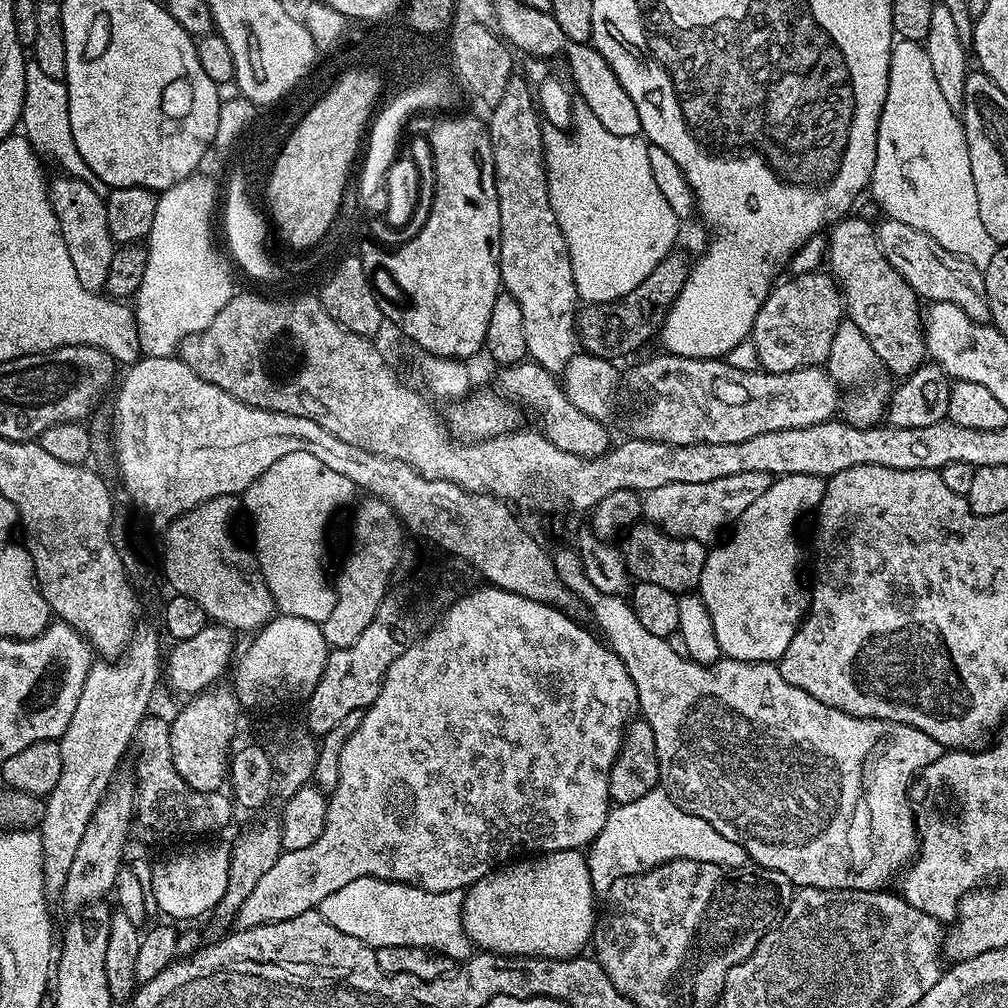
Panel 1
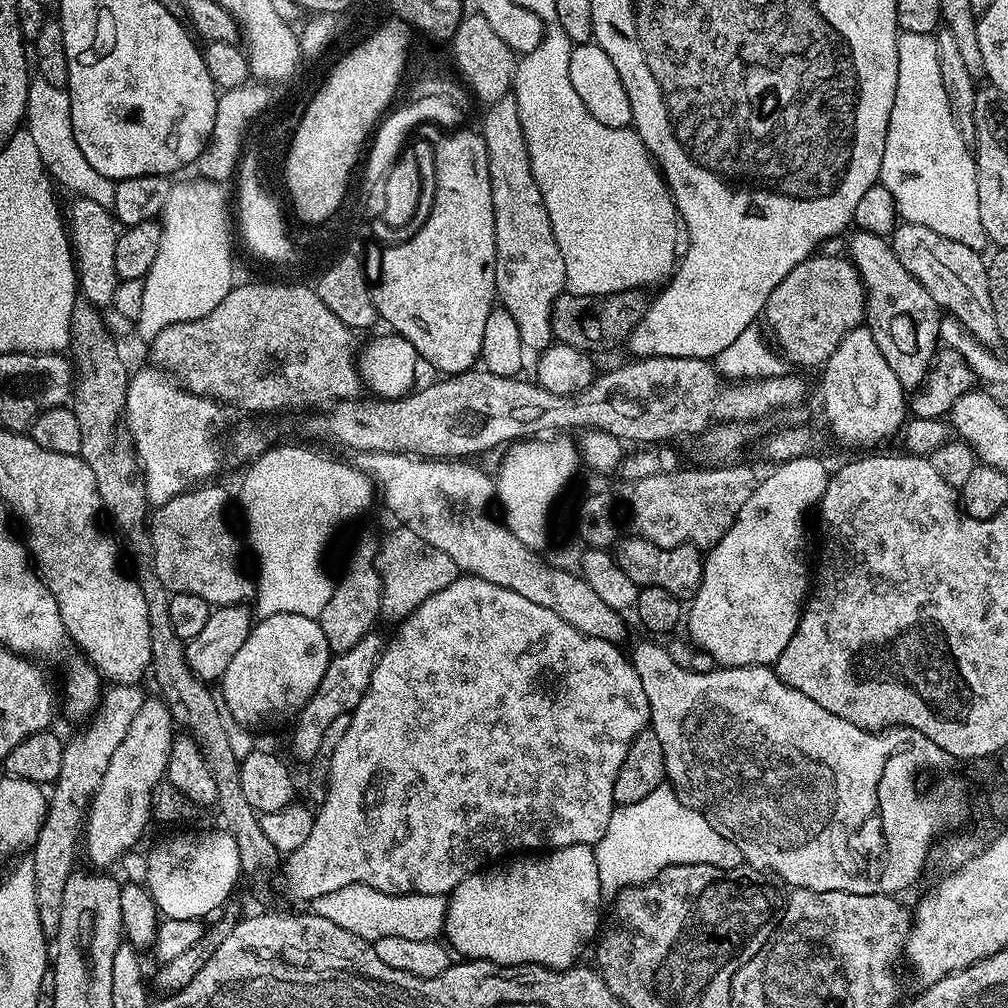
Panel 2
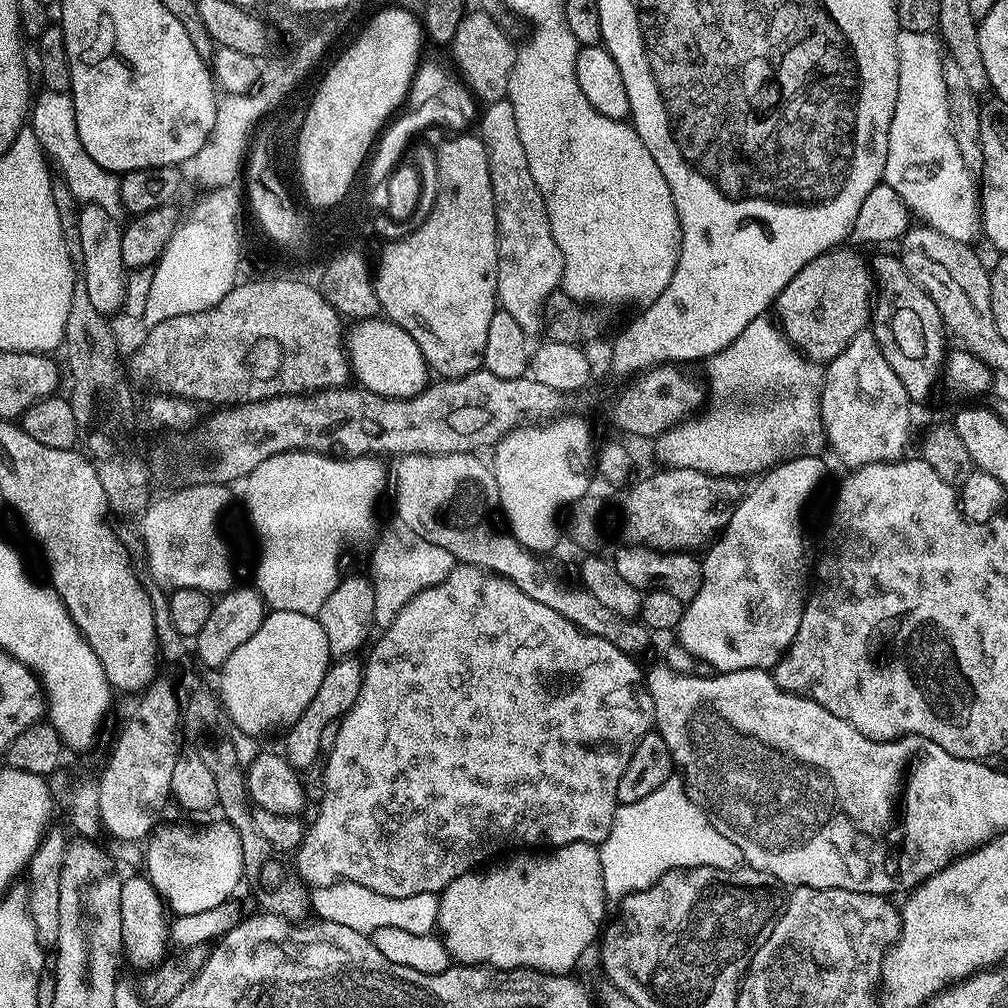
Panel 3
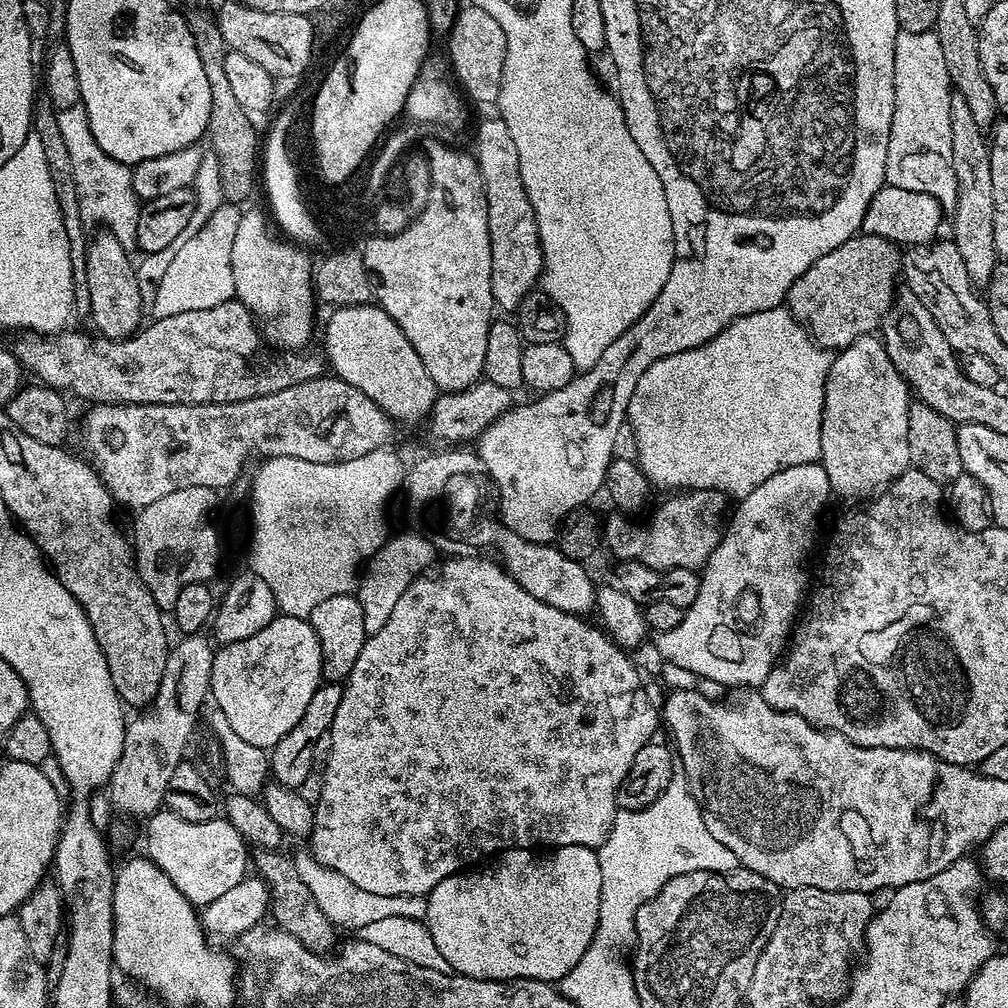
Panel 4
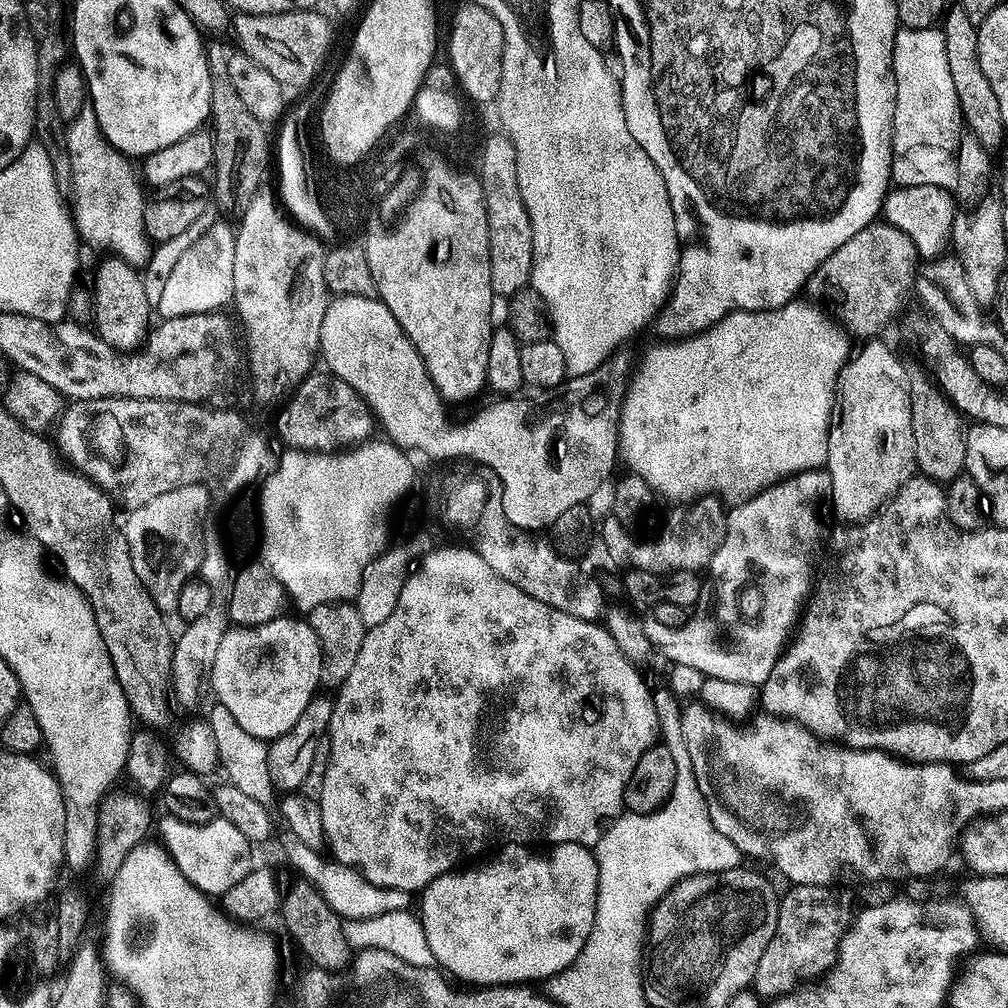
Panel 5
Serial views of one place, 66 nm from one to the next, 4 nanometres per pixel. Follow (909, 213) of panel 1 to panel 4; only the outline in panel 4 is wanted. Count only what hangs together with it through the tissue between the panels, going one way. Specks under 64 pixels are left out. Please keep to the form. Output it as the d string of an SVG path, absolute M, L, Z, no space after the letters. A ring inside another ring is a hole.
M897 31L894 42L894 118L890 126L884 179L894 187L932 195L944 210L956 207L956 171L950 130L950 98L953 91L952 82L946 74L946 58L942 58L942 42L938 42L935 31Z

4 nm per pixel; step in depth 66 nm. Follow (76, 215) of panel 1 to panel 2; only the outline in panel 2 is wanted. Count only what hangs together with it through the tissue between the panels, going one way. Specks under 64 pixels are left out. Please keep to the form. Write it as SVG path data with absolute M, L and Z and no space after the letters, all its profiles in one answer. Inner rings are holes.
M85 196L73 201L73 204L66 208L66 224L70 229L78 292L83 299L89 300L97 308L104 310L113 303L115 292L121 283L118 270L114 268L114 246L118 225L111 211L98 206L98 202L90 202L90 198Z

